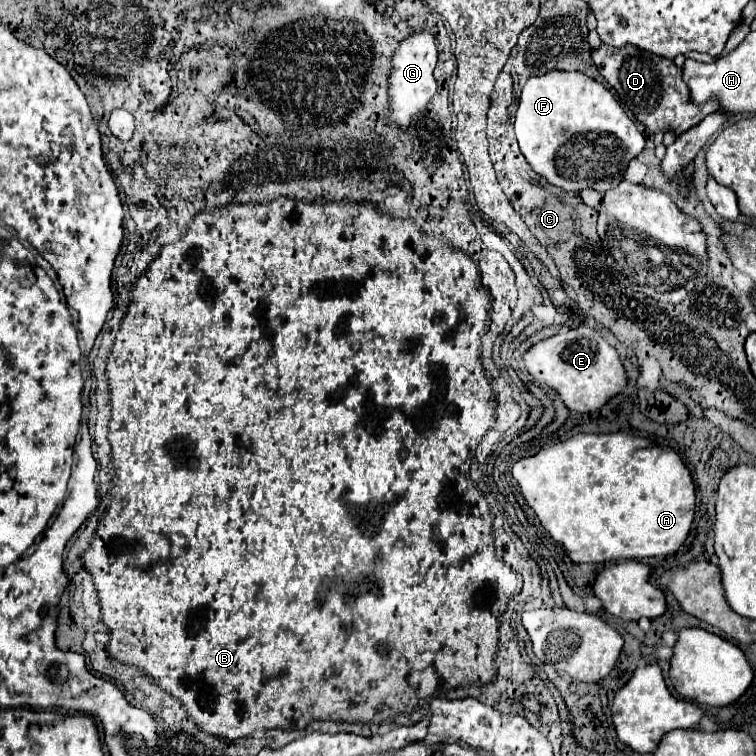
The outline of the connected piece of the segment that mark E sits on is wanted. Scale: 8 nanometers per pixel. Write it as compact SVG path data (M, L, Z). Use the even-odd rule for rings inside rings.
M577 327L571 333L539 341L523 355L523 361L535 379L553 387L563 403L577 413L599 411L627 387L627 373L617 351L591 327Z

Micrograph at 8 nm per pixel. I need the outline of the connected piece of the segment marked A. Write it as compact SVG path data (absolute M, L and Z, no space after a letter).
M579 433L513 465L513 477L551 537L567 549L575 563L607 563L647 559L675 553L691 533L695 519L695 483L673 447L659 447L633 433Z

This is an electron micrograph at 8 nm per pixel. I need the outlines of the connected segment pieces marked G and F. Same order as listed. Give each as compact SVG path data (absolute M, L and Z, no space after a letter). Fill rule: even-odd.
M427 31L409 35L401 47L397 49L393 61L391 61L391 73L389 73L389 119L399 125L399 129L405 129L411 119L423 111L431 97L437 91L437 83L433 77L433 69L437 65L437 43L435 37Z
M549 71L541 77L531 77L525 83L515 115L515 135L523 157L537 175L545 177L551 185L563 191L575 193L583 189L595 189L603 195L609 189L617 187L623 181L629 161L637 157L645 147L643 135L637 131L635 123L625 115L614 94L605 85L577 71Z

